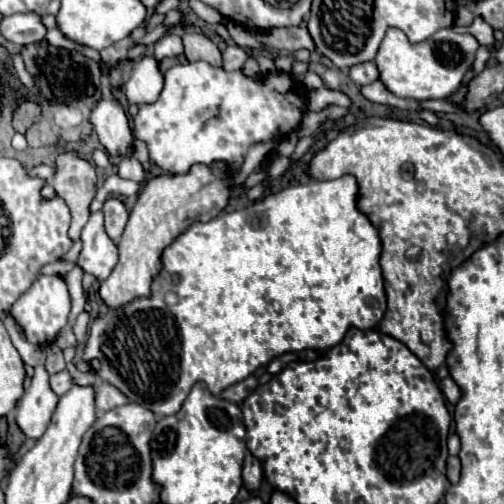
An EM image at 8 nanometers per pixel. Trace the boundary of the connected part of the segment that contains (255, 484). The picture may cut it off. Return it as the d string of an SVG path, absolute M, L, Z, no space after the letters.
M250 453L244 459L244 471L242 471L242 479L244 479L244 487L248 491L256 491L260 487L262 481L262 467L258 463L256 457L252 457Z

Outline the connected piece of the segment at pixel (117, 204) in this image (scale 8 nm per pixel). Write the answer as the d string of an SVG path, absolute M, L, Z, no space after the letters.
M108 199L104 203L104 217L106 217L106 233L114 243L120 241L120 235L128 223L128 211L124 209L122 201Z

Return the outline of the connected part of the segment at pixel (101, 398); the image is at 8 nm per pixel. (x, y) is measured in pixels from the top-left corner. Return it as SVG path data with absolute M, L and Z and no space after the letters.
M96 381L96 385L98 385L98 395L96 395L96 409L98 411L110 411L112 407L130 403L130 399L122 391L116 391L116 387L112 387L112 383L108 383L108 381L98 383Z

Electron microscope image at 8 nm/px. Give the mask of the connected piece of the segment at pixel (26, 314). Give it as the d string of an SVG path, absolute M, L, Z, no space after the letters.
M42 275L32 283L32 287L12 305L12 315L16 323L24 329L26 339L36 345L48 345L54 341L56 333L66 325L72 309L72 299L68 293L68 285L58 275Z

